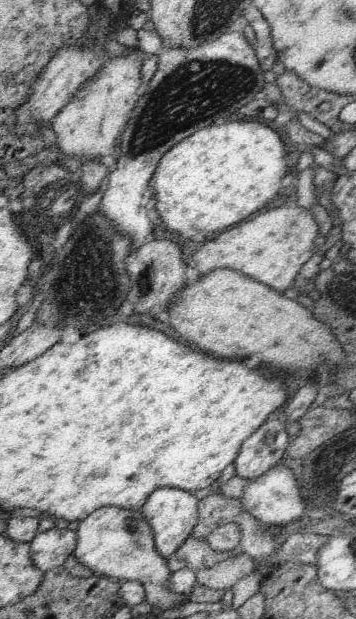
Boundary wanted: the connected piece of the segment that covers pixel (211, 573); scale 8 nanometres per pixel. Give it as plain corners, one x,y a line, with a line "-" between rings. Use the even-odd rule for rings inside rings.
238,551
236,555
228,557
214,567
196,570
196,581
204,585
204,579
206,579
208,583
206,587
215,590
231,590
240,579
248,577
250,573
256,573
256,569
259,568
254,562
254,557

